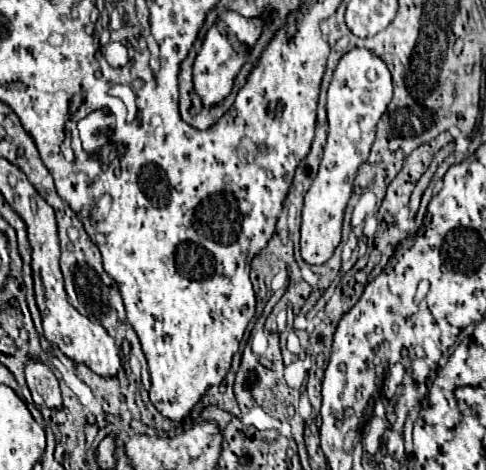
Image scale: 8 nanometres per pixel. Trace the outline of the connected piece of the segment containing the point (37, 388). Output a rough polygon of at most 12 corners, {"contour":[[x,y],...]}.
{"contour":[[38,359],[26,363],[36,405],[62,407],[58,379]]}

